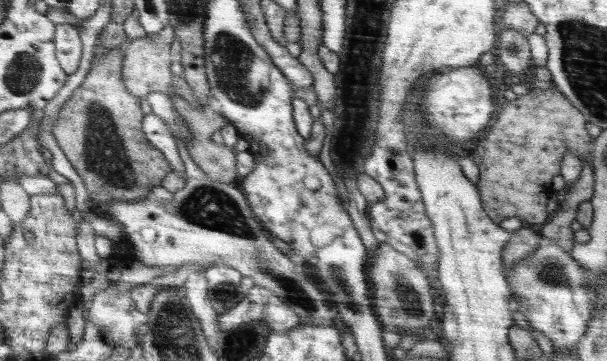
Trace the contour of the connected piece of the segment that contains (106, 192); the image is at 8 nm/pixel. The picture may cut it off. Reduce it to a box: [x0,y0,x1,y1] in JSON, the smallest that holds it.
[54,41,173,268]

